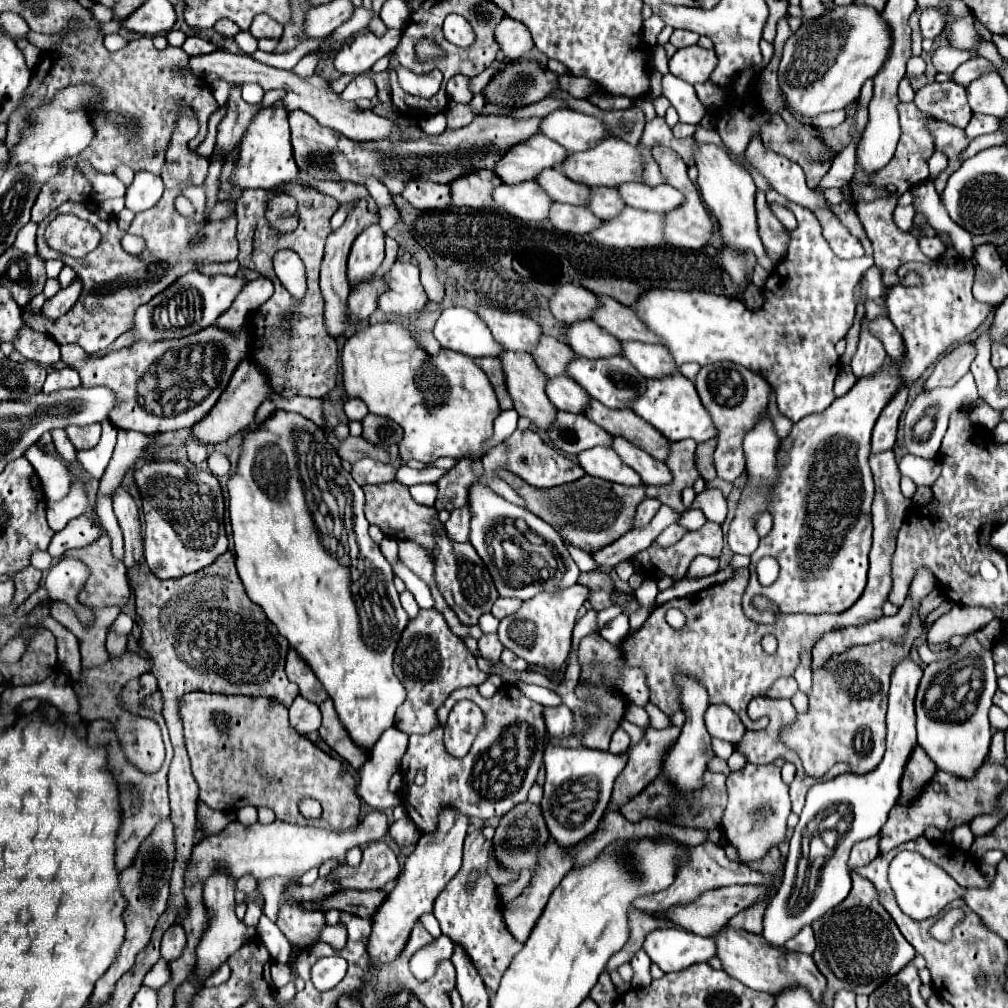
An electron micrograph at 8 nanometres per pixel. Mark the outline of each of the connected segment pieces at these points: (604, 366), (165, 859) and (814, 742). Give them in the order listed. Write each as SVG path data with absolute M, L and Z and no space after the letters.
M574 356L574 360L566 368L566 374L572 380L576 380L592 398L600 400L608 408L628 408L630 398L634 398L634 394L644 392L644 388L646 388L646 378L640 376L638 370L634 370L634 366L630 362L626 362L626 358L622 358L622 356L598 358L598 360Z
M162 820L156 824L156 828L152 830L152 834L142 842L142 846L138 848L138 854L132 862L130 868L122 870L120 872L120 888L122 888L122 894L124 898L128 900L128 906L126 906L126 912L124 912L124 922L126 922L126 936L124 936L124 942L120 946L120 952L114 960L114 964L108 968L108 972L96 982L96 988L92 992L92 998L90 1002L94 1006L98 1006L98 1002L102 1000L108 1000L112 990L114 990L114 984L116 980L130 970L130 966L134 964L138 952L150 942L150 936L152 936L152 930L156 926L156 920L160 918L160 914L166 910L168 906L168 896L170 896L170 890L168 890L168 884L170 884L170 874L172 874L172 868L174 868L174 824L172 820Z
M918 570L912 588L912 622L908 624L908 634L902 642L886 642L878 640L866 646L850 646L844 654L832 656L824 668L812 670L812 690L808 694L808 712L798 714L790 726L780 730L780 742L798 754L802 766L808 776L822 778L836 762L848 762L854 774L866 774L874 770L884 756L884 718L886 718L886 702L888 702L888 686L890 674L898 660L910 654L906 642L910 642L910 634L920 634L920 600L928 596L936 588L936 578L932 578L930 570Z

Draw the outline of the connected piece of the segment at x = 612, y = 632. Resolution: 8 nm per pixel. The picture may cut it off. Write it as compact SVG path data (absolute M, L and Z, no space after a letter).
M620 614L618 618L614 618L612 622L608 622L608 624L602 628L600 636L602 636L604 640L608 640L610 644L616 644L620 638L628 636L628 618L626 618L624 614Z

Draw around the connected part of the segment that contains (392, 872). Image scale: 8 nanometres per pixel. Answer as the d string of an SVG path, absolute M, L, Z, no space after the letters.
M380 840L372 842L362 852L362 862L358 866L338 866L340 886L344 889L382 889L386 882L400 874L398 860L392 848Z

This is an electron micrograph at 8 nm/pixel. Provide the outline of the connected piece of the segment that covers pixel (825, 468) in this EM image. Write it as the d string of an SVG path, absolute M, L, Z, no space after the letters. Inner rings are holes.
M956 258L952 264L944 264L938 260L938 264L924 264L924 262L906 262L902 268L898 268L898 278L902 280L908 270L916 270L922 276L922 286L918 288L906 288L902 284L892 286L886 292L884 308L888 312L888 318L896 326L896 330L902 334L904 340L904 358L900 362L886 360L886 364L872 376L858 378L858 382L852 386L852 390L840 398L836 398L822 414L810 414L802 418L802 422L796 422L790 430L790 434L782 440L778 450L778 468L782 482L778 484L778 490L774 492L774 504L770 508L770 514L774 518L772 532L760 540L758 550L750 556L750 584L742 598L744 612L750 620L770 624L774 622L774 612L756 612L756 606L752 604L754 596L764 596L768 602L778 606L778 612L782 614L838 614L848 610L864 592L866 586L866 572L868 572L868 552L872 544L872 522L870 522L870 508L874 500L874 482L872 472L868 468L868 454L870 454L870 434L872 428L888 404L888 400L894 398L898 388L910 386L916 382L924 370L938 360L940 354L944 354L950 346L960 344L966 340L978 326L984 324L988 314L994 310L992 304L978 302L972 294L972 282L974 282L974 264ZM772 556L780 564L780 576L774 584L762 586L756 578L756 562L760 558Z

